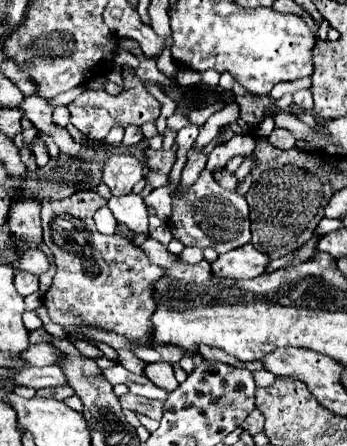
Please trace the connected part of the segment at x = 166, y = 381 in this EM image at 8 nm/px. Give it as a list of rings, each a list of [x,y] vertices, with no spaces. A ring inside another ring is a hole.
[[[160,361],[160,363],[148,363],[144,375],[146,375],[152,383],[156,383],[160,389],[164,389],[164,391],[168,391],[168,393],[178,387],[178,381],[176,381],[176,377],[174,377],[172,365],[168,365],[168,363],[164,363],[164,361]]]

